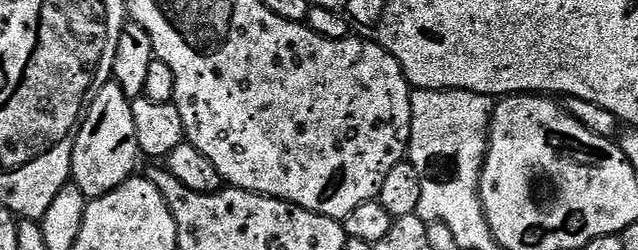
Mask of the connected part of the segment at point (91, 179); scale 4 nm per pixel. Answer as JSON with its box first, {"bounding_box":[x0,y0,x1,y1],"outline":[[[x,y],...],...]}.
{"bounding_box":[71,81,140,199],"outline":[[[109,81],[98,89],[98,97],[94,97],[84,114],[80,132],[74,141],[71,182],[89,199],[97,199],[133,178],[135,171],[132,170],[136,167],[136,159],[140,158],[138,137],[134,133],[132,100],[122,93],[116,82]]]}

